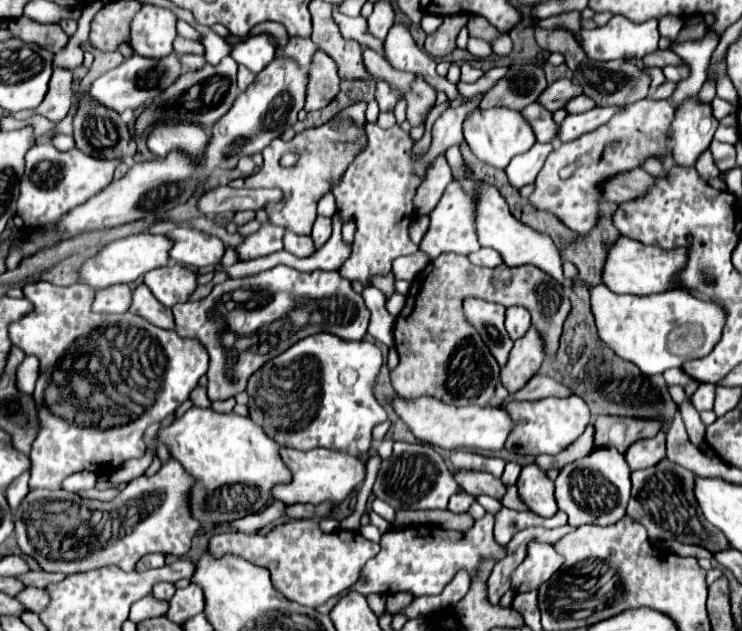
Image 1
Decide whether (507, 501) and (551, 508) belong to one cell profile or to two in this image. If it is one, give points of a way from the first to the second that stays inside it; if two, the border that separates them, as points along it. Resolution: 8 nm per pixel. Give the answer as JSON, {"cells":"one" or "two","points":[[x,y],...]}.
{"cells":"two","points":[[516,485],[518,488],[520,499],[522,500],[522,503],[526,506],[526,511]]}

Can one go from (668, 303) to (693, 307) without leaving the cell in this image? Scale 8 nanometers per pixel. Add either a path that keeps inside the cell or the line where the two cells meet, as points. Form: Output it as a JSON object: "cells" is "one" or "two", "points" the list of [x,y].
{"cells":"one","points":[[679,301]]}

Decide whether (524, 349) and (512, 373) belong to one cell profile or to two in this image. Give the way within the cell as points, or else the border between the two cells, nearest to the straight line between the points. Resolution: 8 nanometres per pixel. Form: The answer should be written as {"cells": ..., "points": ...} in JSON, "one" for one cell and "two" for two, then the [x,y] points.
{"cells":"one","points":[[517,361]]}

